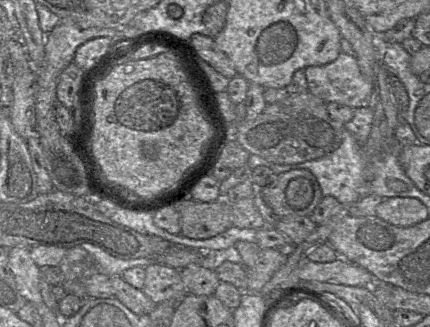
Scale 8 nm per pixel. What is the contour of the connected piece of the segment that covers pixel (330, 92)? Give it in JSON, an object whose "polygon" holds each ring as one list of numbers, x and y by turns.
{"polygon":[[341,52,333,62,305,68,305,76,308,91,325,103,372,106,373,82,363,76,354,56]]}

